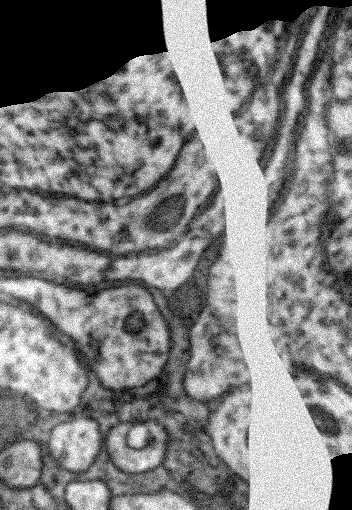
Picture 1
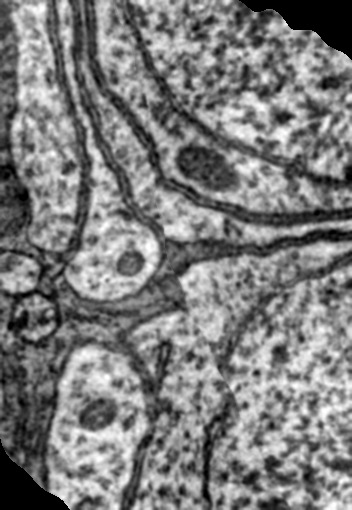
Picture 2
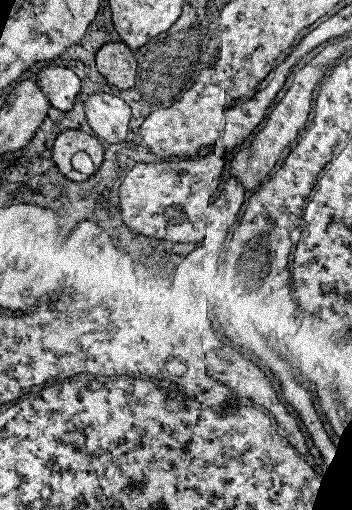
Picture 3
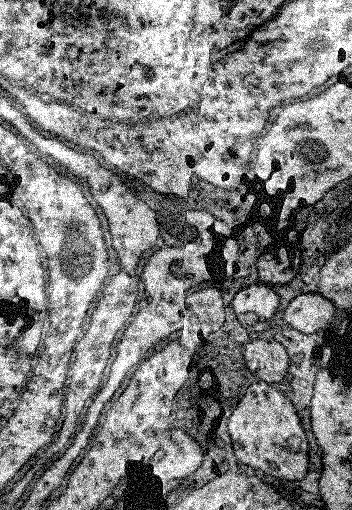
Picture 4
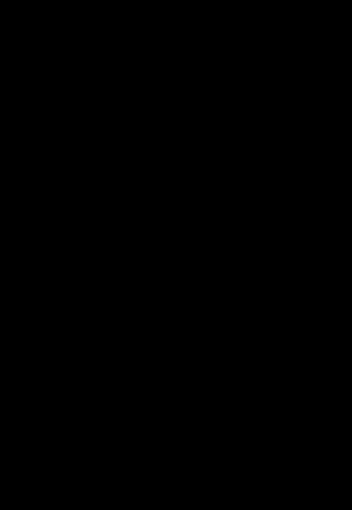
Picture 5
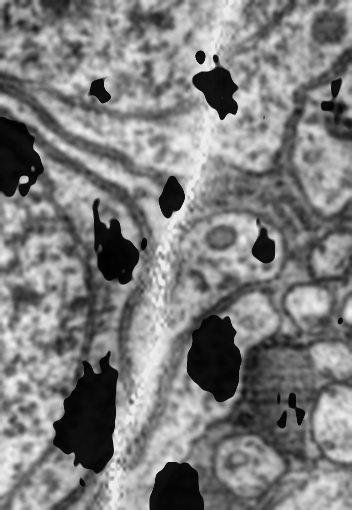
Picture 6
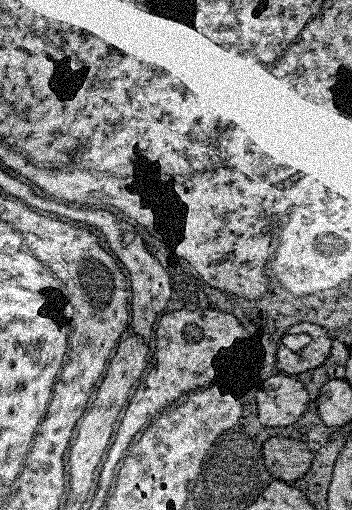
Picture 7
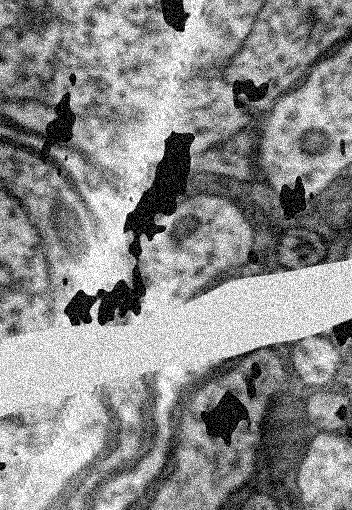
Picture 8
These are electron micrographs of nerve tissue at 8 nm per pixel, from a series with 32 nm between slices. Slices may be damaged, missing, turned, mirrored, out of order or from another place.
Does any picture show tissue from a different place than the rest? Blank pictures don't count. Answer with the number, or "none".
none

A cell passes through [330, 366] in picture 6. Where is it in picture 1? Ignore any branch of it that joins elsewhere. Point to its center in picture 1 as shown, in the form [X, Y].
[24, 456]

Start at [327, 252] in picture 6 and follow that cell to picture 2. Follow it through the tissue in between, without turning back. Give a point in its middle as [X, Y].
[25, 322]

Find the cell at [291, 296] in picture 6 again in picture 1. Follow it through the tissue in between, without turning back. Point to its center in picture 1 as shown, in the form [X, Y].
[74, 444]

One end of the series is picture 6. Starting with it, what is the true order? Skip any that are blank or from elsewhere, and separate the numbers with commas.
6, 4, 2, 8, 7, 3, 1

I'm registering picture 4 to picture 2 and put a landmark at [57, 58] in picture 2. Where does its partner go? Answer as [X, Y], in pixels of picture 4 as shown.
[75, 468]

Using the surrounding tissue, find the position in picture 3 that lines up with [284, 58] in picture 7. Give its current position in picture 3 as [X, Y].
[18, 395]

